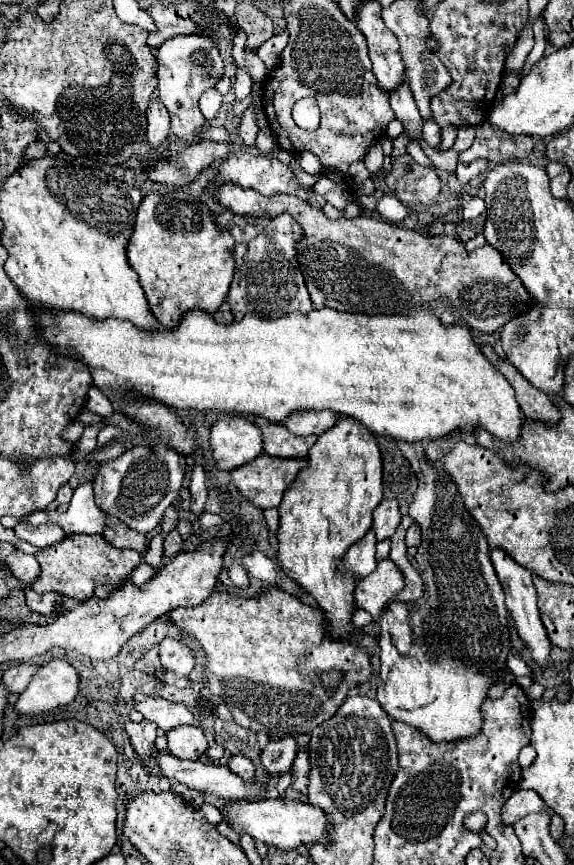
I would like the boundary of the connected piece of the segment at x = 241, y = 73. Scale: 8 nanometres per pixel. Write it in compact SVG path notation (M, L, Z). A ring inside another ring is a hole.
M239 68L237 70L237 76L233 80L233 92L235 92L235 96L239 100L245 100L251 94L251 86L253 86L253 82L251 82L249 74L243 68Z

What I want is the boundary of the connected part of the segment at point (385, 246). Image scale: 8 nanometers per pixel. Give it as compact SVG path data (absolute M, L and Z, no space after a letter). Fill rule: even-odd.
M233 182L221 184L215 194L223 208L239 216L293 216L303 228L303 238L297 242L295 250L315 308L361 314L403 314L443 298L473 330L495 332L529 302L527 290L517 280L515 272L489 244L465 252L463 242L445 234L423 236L405 226L367 216L329 220L321 208L297 196L263 196Z

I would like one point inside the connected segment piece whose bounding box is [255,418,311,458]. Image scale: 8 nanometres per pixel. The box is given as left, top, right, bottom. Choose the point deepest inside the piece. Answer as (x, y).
(277, 440)

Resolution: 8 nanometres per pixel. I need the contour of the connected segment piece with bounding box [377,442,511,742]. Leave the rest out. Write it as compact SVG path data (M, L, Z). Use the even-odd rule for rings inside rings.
M397 444L419 478L419 488L415 492L415 500L409 506L409 516L421 526L423 532L423 542L417 548L415 560L425 582L425 594L417 602L391 602L379 618L381 668L377 702L393 720L409 724L411 728L425 734L431 742L455 742L473 738L481 732L483 726L481 706L489 688L501 678L501 670L509 672L507 654L511 650L511 634L507 608L503 602L503 588L489 560L487 540L479 524L465 510L453 480L441 466L441 460L437 460L437 464L429 464L421 444Z

